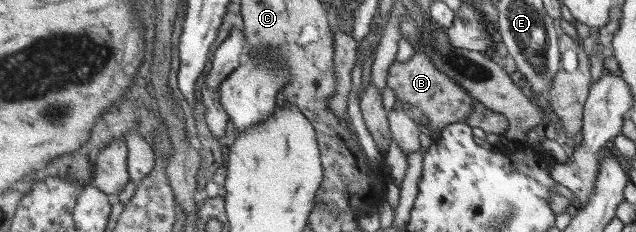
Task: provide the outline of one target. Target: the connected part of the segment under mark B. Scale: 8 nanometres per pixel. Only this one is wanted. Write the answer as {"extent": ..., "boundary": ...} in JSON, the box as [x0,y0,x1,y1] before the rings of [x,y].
{"extent":[386,52,474,138],"boundary":[[[416,52],[406,63],[394,60],[388,67],[386,83],[394,89],[396,99],[420,110],[426,119],[425,130],[433,138],[441,136],[448,124],[467,122],[468,116],[474,113],[474,98],[458,82],[438,70],[426,52]]]}

